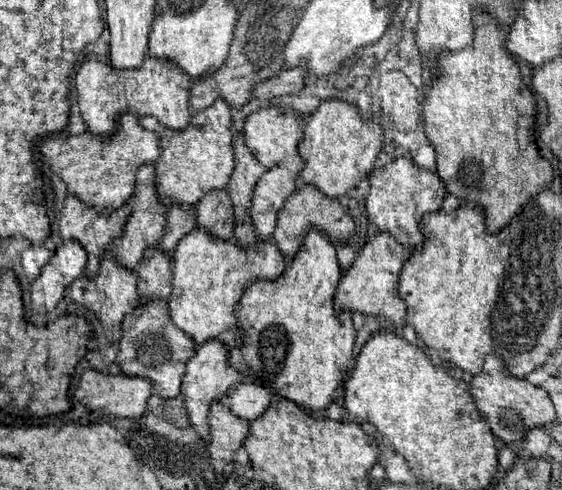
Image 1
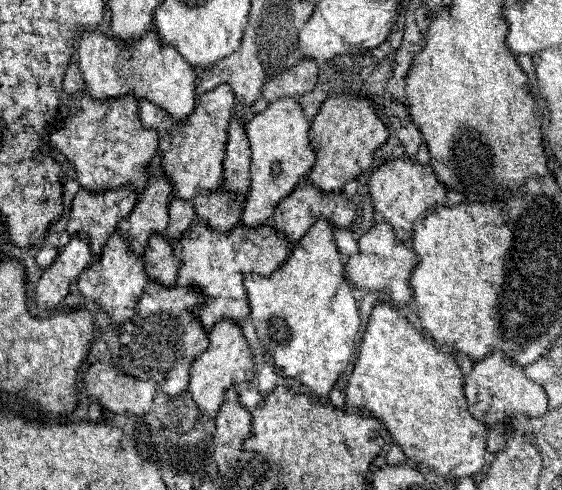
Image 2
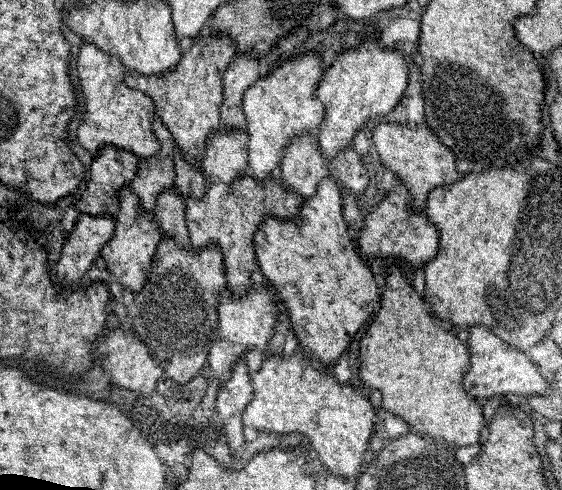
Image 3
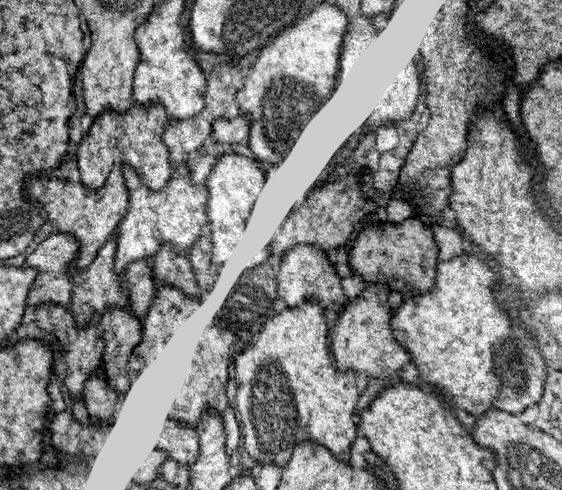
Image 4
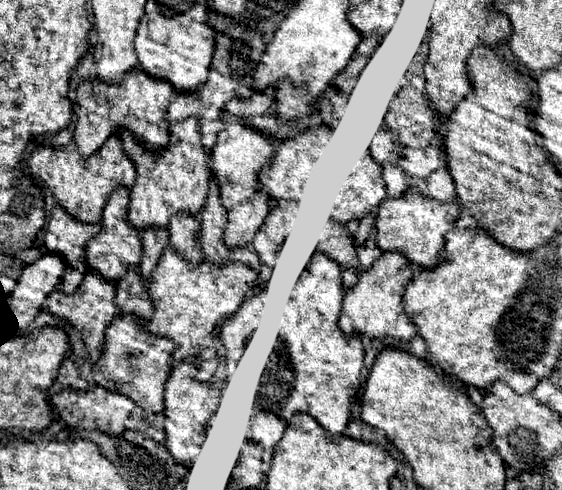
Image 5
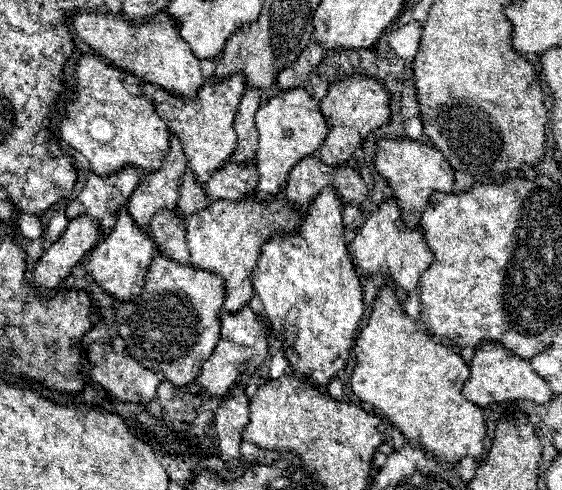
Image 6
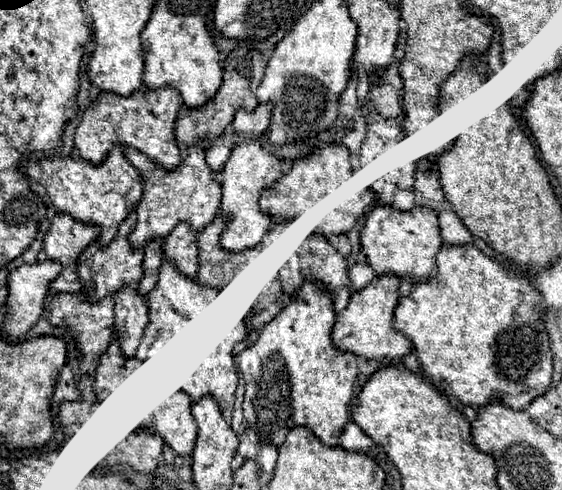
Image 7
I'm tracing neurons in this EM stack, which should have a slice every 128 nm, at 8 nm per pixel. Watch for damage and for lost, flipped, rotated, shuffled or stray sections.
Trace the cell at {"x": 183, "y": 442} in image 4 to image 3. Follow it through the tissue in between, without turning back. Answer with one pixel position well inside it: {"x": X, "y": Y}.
{"x": 176, "y": 314}

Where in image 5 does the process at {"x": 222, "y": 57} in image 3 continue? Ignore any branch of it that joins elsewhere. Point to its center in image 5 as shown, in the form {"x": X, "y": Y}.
{"x": 177, "y": 179}

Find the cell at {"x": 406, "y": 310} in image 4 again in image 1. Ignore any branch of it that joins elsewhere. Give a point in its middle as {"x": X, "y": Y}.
{"x": 467, "y": 297}

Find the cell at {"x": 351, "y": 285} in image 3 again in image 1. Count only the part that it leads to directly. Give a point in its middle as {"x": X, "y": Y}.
{"x": 296, "y": 344}

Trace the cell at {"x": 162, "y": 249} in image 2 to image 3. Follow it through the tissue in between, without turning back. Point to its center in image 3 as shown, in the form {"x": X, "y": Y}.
{"x": 170, "y": 212}

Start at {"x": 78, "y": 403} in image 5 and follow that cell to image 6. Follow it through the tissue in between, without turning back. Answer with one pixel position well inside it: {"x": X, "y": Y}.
{"x": 119, "y": 375}

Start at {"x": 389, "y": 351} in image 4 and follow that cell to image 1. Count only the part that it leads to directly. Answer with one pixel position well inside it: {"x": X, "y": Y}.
{"x": 371, "y": 287}

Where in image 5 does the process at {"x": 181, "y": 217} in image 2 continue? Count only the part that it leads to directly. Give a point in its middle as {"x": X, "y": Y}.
{"x": 154, "y": 241}

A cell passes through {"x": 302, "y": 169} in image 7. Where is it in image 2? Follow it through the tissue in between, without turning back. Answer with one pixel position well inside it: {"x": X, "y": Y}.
{"x": 345, "y": 133}

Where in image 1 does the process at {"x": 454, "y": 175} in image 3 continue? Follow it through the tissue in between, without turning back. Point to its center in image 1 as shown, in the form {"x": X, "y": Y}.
{"x": 401, "y": 194}

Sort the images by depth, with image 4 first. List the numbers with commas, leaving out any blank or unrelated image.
4, 7, 5, 1, 2, 6, 3

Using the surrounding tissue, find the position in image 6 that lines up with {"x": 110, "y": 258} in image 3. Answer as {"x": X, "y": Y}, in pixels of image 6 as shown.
{"x": 105, "y": 255}

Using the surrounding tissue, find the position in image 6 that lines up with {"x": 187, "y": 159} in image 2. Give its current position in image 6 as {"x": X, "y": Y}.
{"x": 194, "y": 158}

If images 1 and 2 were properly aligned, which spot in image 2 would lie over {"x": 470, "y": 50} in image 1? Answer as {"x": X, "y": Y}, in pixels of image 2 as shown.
{"x": 466, "y": 50}

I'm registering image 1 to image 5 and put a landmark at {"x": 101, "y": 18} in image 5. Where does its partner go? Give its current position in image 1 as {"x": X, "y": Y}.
{"x": 112, "y": 27}

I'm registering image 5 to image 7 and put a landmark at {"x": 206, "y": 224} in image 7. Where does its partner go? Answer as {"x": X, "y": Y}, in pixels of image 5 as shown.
{"x": 198, "y": 227}

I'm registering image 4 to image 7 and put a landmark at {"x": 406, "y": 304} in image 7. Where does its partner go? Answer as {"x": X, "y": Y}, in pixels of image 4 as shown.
{"x": 404, "y": 301}

